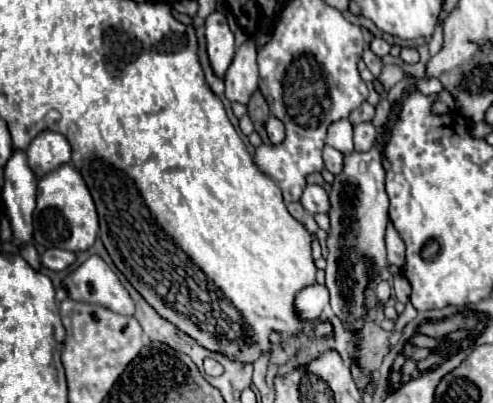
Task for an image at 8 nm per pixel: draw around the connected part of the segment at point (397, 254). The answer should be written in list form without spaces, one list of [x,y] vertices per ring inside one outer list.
[[[391,220],[387,222],[385,244],[387,244],[387,260],[389,260],[389,264],[403,266],[403,262],[405,262],[405,244],[403,244],[401,236],[397,234],[397,230],[395,230]]]

